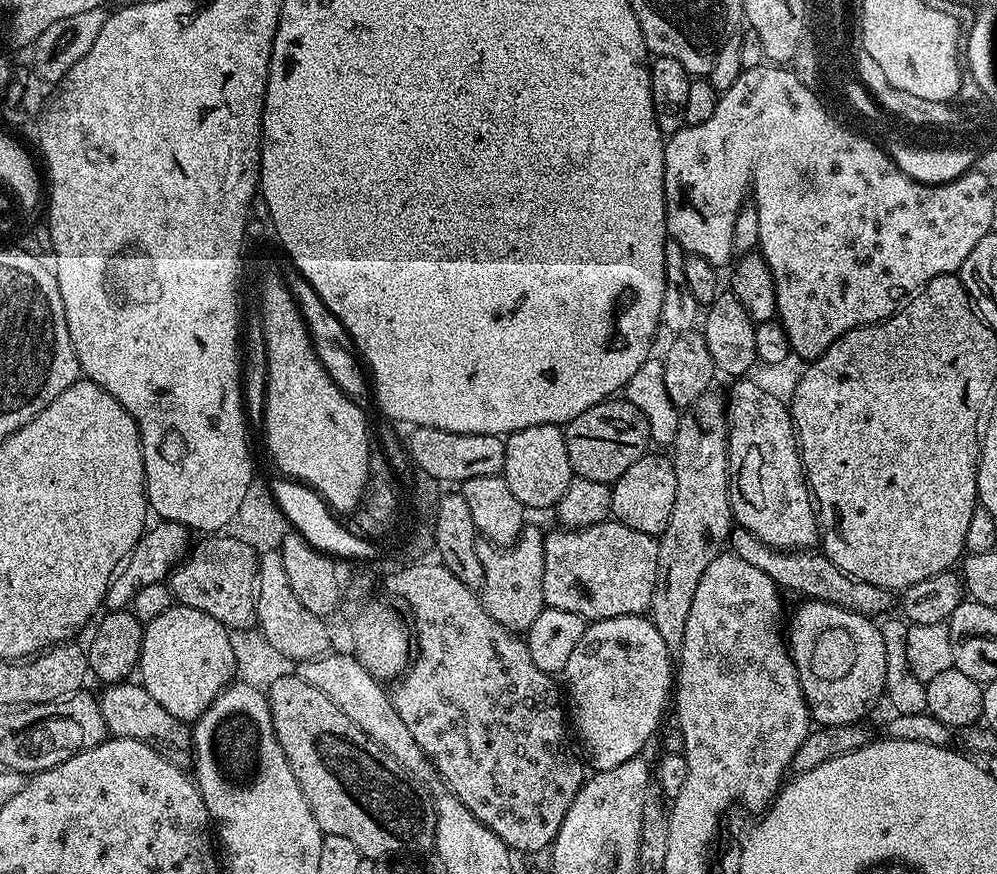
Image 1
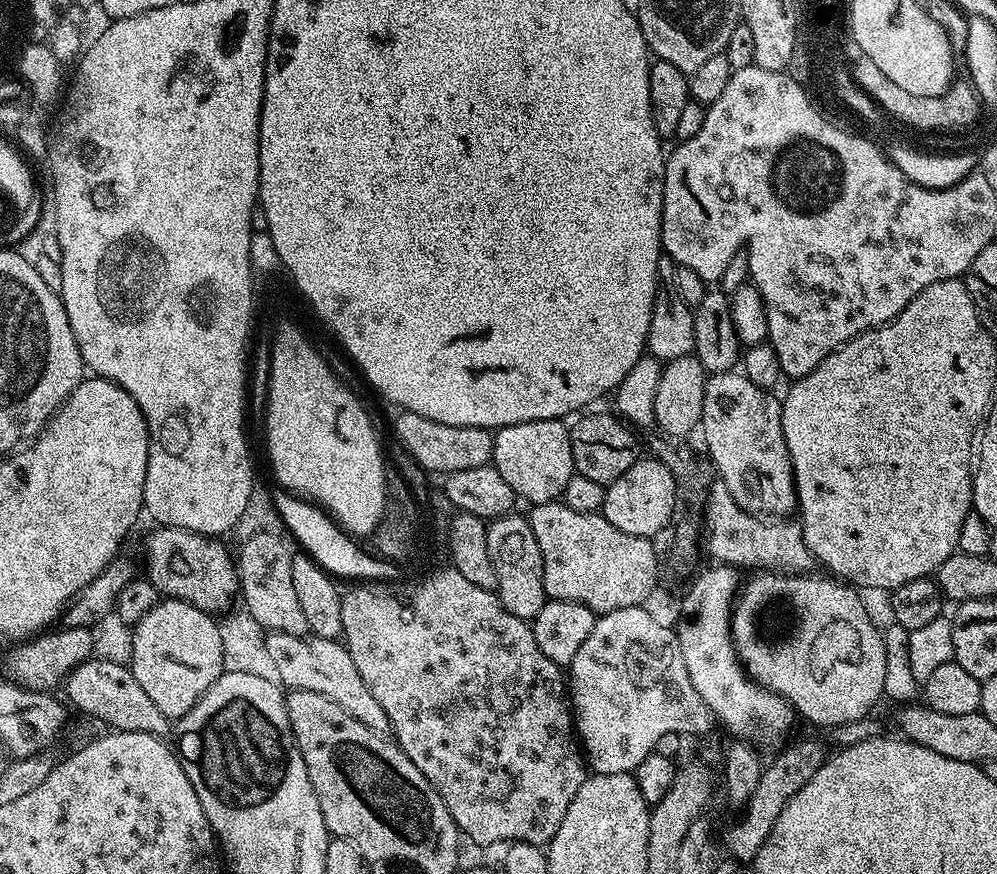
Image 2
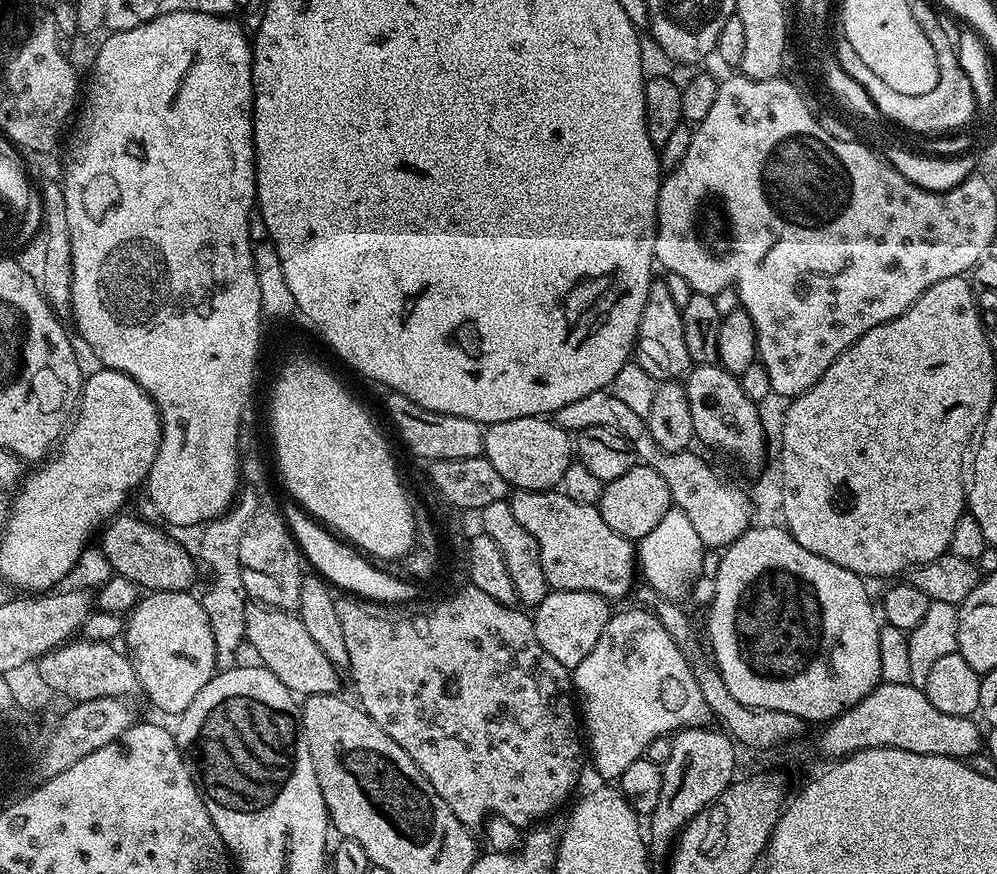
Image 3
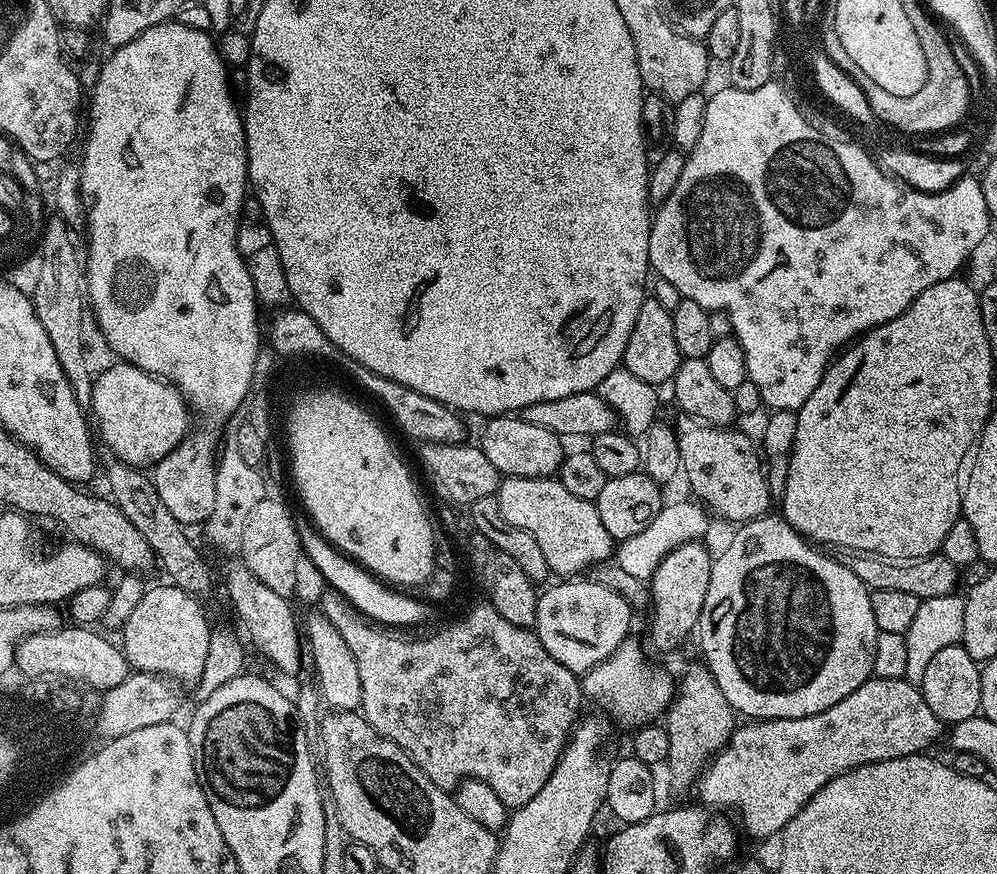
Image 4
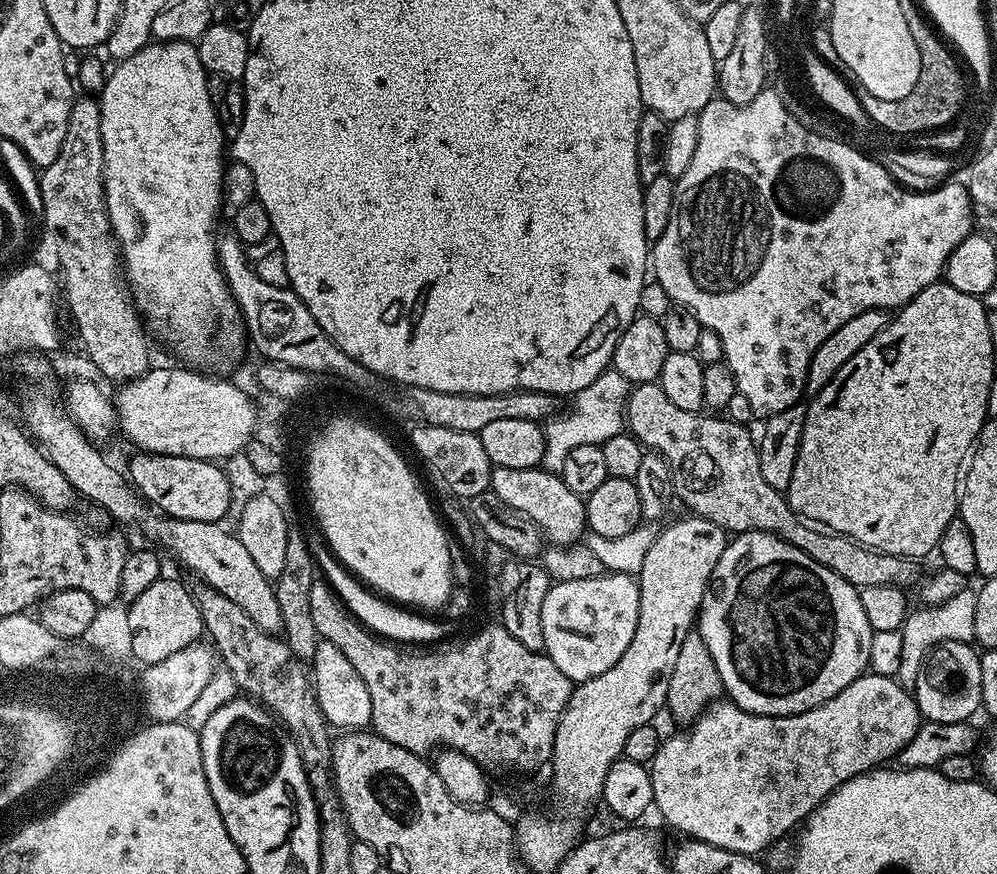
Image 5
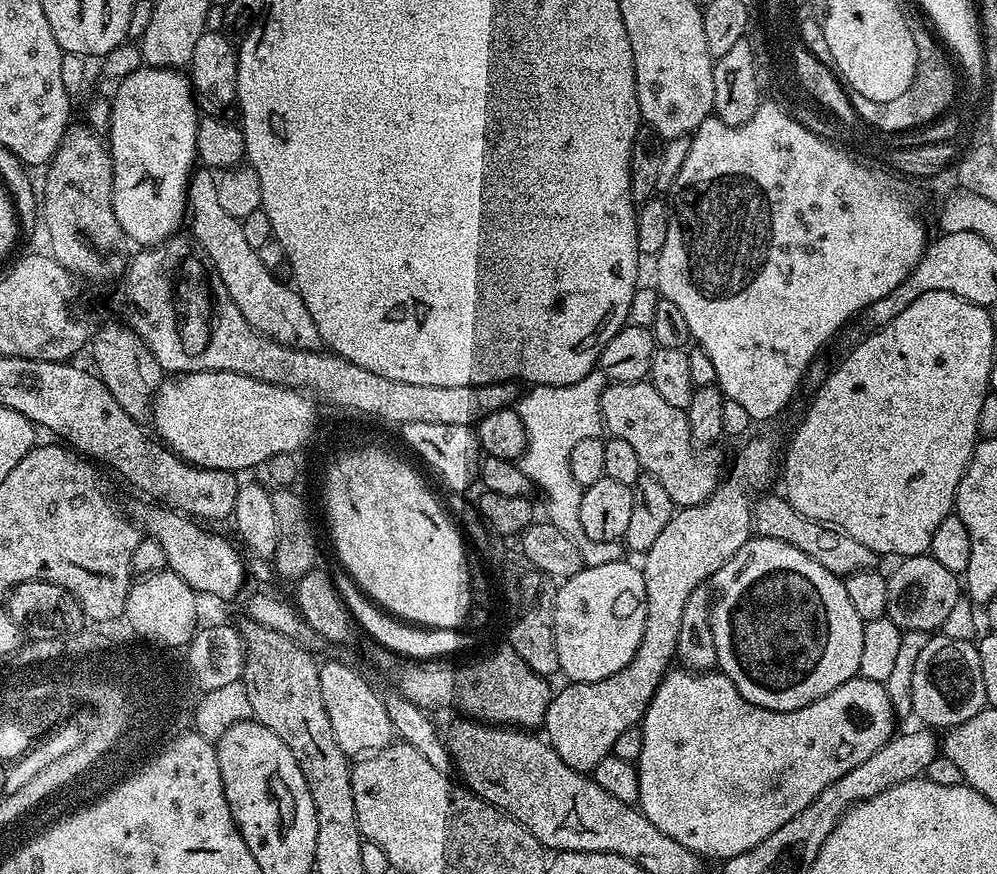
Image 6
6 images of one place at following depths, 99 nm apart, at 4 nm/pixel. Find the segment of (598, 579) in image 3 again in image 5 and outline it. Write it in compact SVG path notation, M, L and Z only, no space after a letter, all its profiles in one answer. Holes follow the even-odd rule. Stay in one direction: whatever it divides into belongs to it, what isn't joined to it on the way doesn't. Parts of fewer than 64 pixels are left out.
M510 466L493 467L492 487L490 489L506 506L518 510L528 520L536 523L541 537L553 545L569 545L577 543L585 535L586 521L584 519L585 501L555 472L539 468L514 470Z

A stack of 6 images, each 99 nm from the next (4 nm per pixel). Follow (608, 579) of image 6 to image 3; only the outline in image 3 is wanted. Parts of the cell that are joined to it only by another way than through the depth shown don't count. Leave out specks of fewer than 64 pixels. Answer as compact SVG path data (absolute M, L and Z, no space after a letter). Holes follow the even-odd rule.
M549 591L548 595L542 598L542 602L534 608L538 642L542 642L550 658L558 658L558 662L562 662L562 666L566 666L569 670L576 669L608 628L610 617L608 604L609 601L596 592Z

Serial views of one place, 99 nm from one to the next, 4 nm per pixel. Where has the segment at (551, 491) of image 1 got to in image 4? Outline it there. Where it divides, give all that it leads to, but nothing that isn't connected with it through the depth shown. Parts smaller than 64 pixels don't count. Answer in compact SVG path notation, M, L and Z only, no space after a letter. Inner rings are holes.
M519 415L493 416L487 421L484 433L478 439L478 447L494 462L501 477L517 476L518 478L552 478L559 473L560 463L564 461L566 448L563 448L561 437L542 426L533 426L531 422L521 420Z

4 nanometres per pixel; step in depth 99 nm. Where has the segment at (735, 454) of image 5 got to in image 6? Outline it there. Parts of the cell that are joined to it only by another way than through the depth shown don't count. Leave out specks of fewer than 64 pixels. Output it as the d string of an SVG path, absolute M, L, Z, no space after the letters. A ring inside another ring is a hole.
M644 380L633 384L609 383L600 399L600 413L607 435L622 438L638 453L641 469L662 482L662 490L670 494L677 506L692 508L712 497L722 479L719 462L708 453L711 451L698 451L692 443L687 411L665 402L652 383ZM783 495L764 496L761 500L755 501L752 509L752 522L755 531L766 538L774 538L778 542L786 542L802 554L814 558L818 566L826 566L836 576L847 578L856 572L867 572L877 567L878 553L870 550L870 546L862 546L858 538L850 538L841 528L836 528L833 524L823 524L814 518L806 518Z

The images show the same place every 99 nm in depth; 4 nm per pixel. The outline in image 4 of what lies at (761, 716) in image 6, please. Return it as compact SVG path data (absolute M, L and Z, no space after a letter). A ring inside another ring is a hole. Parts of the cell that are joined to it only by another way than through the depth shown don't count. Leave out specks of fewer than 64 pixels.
M869 678L865 684L858 686L858 690L854 690L854 694L846 694L842 702L834 702L834 706L830 706L830 710L822 710L822 714L789 720L752 720L741 723L728 739L728 745L709 760L708 767L700 775L699 803L712 810L737 812L740 815L739 827L743 831L745 828L750 835L760 840L767 836L775 837L783 833L794 814L798 814L798 810L802 810L802 806L806 806L806 802L810 802L810 798L814 798L814 794L818 794L826 782L846 774L852 768L873 764L876 760L923 753L931 749L928 747L939 738L940 728L942 722L934 710L926 706L926 698L917 685L906 679Z

